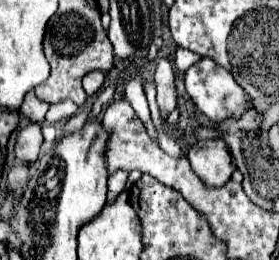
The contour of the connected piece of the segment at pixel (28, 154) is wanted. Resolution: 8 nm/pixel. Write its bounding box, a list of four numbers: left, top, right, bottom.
[16,123,42,161]

